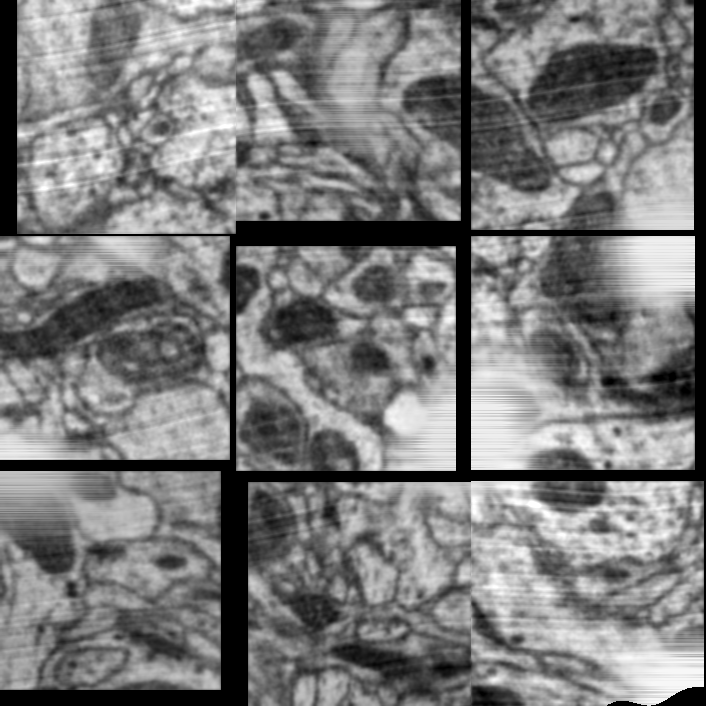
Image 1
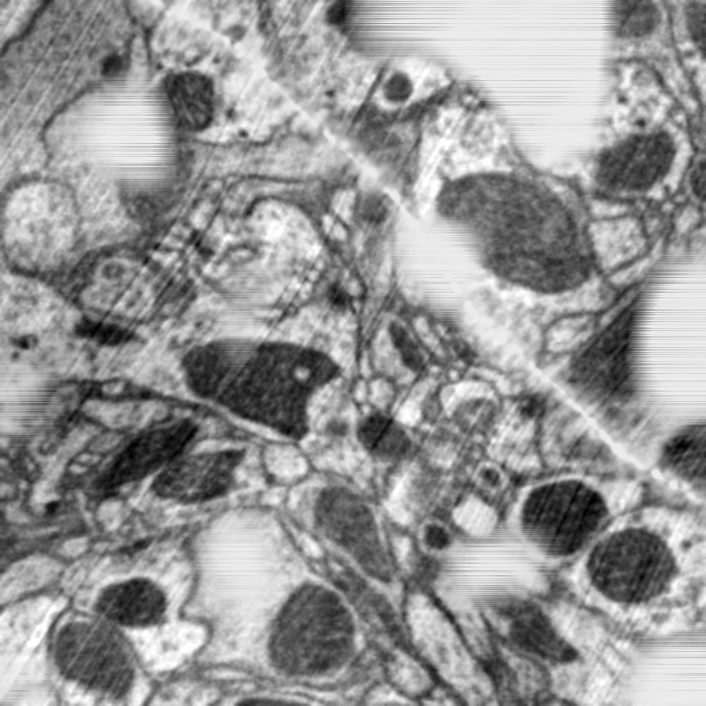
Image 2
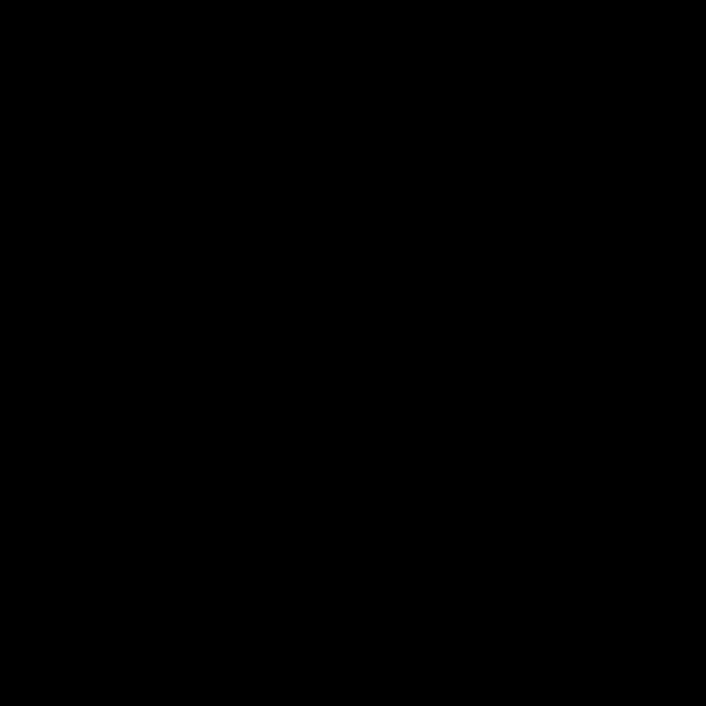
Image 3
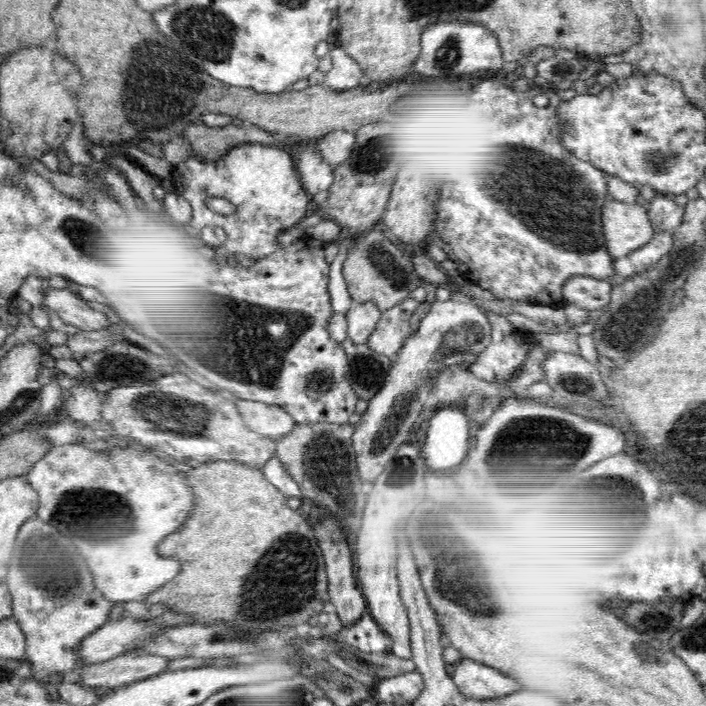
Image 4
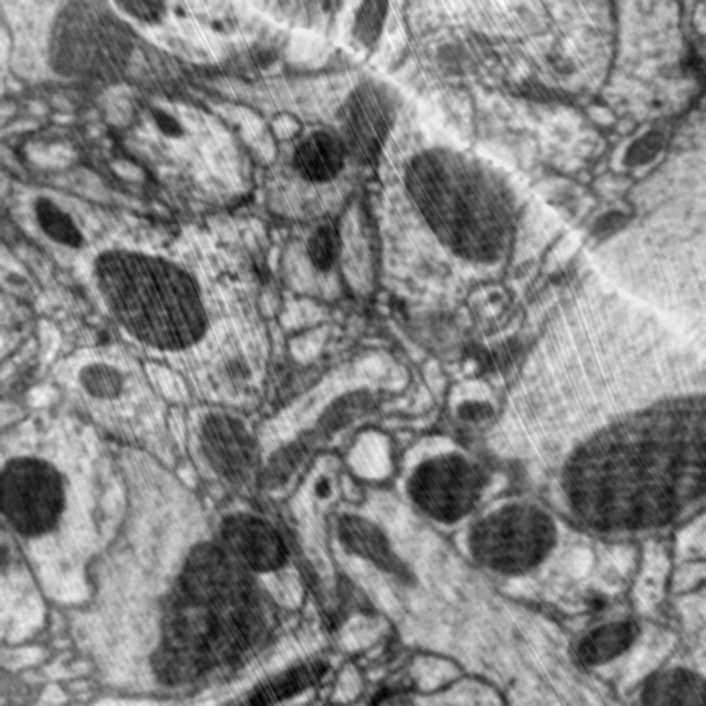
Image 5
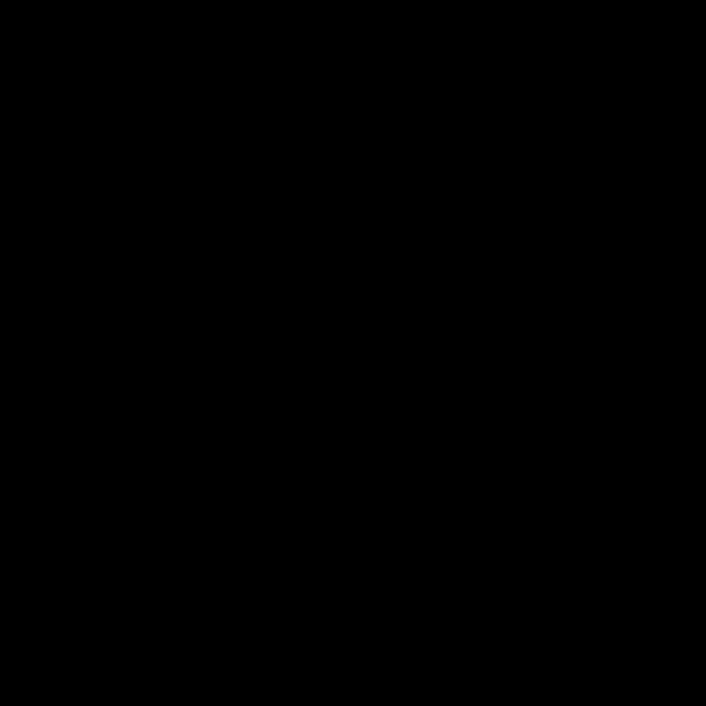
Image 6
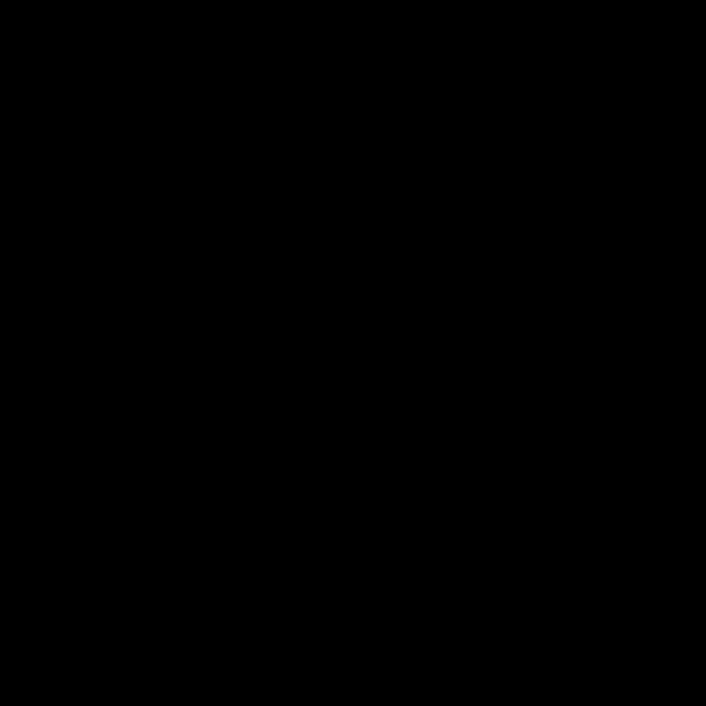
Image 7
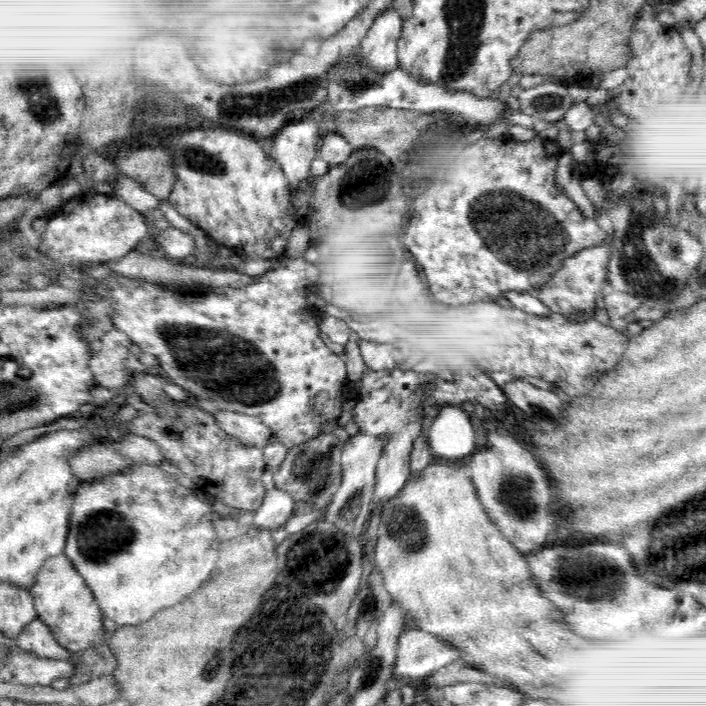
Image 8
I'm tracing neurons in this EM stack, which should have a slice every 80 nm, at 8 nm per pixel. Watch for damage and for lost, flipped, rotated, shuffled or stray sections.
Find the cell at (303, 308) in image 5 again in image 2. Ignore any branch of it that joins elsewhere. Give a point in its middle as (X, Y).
(381, 391)

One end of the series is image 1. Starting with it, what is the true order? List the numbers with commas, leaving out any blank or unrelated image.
1, 2, 4, 5, 8

